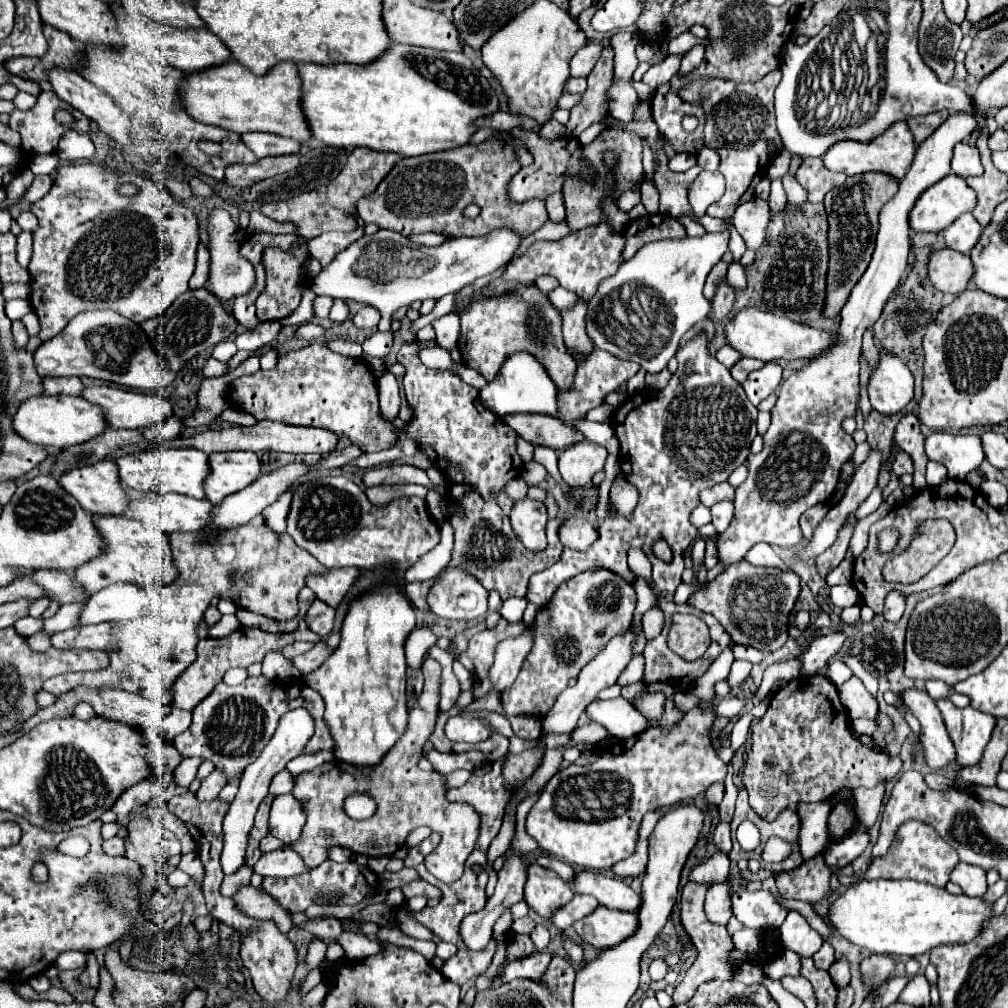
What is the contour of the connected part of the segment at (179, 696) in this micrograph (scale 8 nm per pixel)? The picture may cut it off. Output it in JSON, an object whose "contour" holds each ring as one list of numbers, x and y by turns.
{"contour":[[301,621,297,633,267,633,267,631,259,631,259,629,237,629,227,637,221,639,201,639,195,647,197,659,175,679,173,683,173,705,177,709,185,709,185,711,193,711,195,705,207,697,211,693,211,689,223,679,225,671,231,667,249,667,251,663,259,663,263,661,263,657,269,651,281,651,285,645,293,643,293,641,311,641,317,643,321,641,321,637,313,631,307,629,305,621]]}

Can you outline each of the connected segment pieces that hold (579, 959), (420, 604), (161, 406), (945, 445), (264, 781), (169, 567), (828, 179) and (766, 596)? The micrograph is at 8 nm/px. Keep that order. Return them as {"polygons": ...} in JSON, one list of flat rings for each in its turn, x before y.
{"polygons":[[[561,933,561,941,563,941,563,947,567,951,567,955,573,959,573,963,577,965,585,965,585,957,583,957,583,947,579,943,575,943,573,939,569,939,565,933]],[[425,581,425,583,413,583,413,585,407,585,407,595,411,597,411,601,415,603,417,609,421,611,427,611,427,605,425,605,425,593,429,591,429,585,433,585,433,581]],[[113,385,85,387,85,391,81,393,81,397,85,397,87,401,97,403,97,405,103,407,105,417,107,417,111,429,145,429,145,427,157,427,157,425,165,423,173,415,173,405,165,397,153,395,153,393,127,391,127,389,119,389,119,387,113,387]],[[931,433,925,439,925,453,929,459,943,463,949,477,955,481,963,481,967,473,979,469,979,465,985,461,979,435]],[[293,709,289,713,285,713,279,721,279,727,273,735,273,739,267,743,267,747,263,749,263,753,259,755,259,759,255,759,255,763,251,763,239,783,239,791,235,801,229,805,229,811,225,815,223,821,223,853,221,853,221,869,225,875,233,875,239,871,239,867,245,863,245,849,247,849,247,839,249,833,253,829,253,819,257,813,259,803,265,799,267,791,269,791,269,783,273,779,275,773,279,773,281,769,285,769,285,765,301,755,305,743,309,741,309,737,313,735,313,717,305,711,305,709]],[[95,517,95,525,103,533,105,553,75,573,77,581,89,589,89,595,113,583,135,583,145,589,161,589,177,579,179,571,173,563,169,537,165,533,147,529,139,521,127,517]],[[807,157,797,171,797,181,807,191,807,203,821,203,825,193,837,185,845,183,845,173,829,171,821,159]],[[747,561,727,567,707,589,699,589,687,603,711,613,739,645,751,645,763,653,777,651,787,641,789,613,799,597,799,575,769,567,755,567]]]}

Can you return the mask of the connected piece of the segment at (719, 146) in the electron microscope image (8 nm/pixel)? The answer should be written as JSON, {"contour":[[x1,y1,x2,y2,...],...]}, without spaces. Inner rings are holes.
{"contour":[[777,69,777,73,769,73,769,77,761,79,761,83,757,85,709,79,691,83,679,92,686,102,688,99,699,99,699,95,703,95,703,109,709,115,709,125,705,125,705,145,713,145,721,153,719,171,727,181,727,189,723,197,707,209,711,217,731,219,735,209,753,197,751,189,755,181,763,175,765,165,769,165,769,145,779,145,773,111,773,91,779,85,779,79,781,73],[755,107,757,115,749,115,755,113]]}

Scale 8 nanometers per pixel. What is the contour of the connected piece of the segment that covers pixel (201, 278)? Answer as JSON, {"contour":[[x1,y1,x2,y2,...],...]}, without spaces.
{"contour":[[199,245,199,251,197,251,197,267,195,267,195,273,189,281,189,287,191,289,201,289,207,285,207,279,209,279,209,251,205,245]]}

